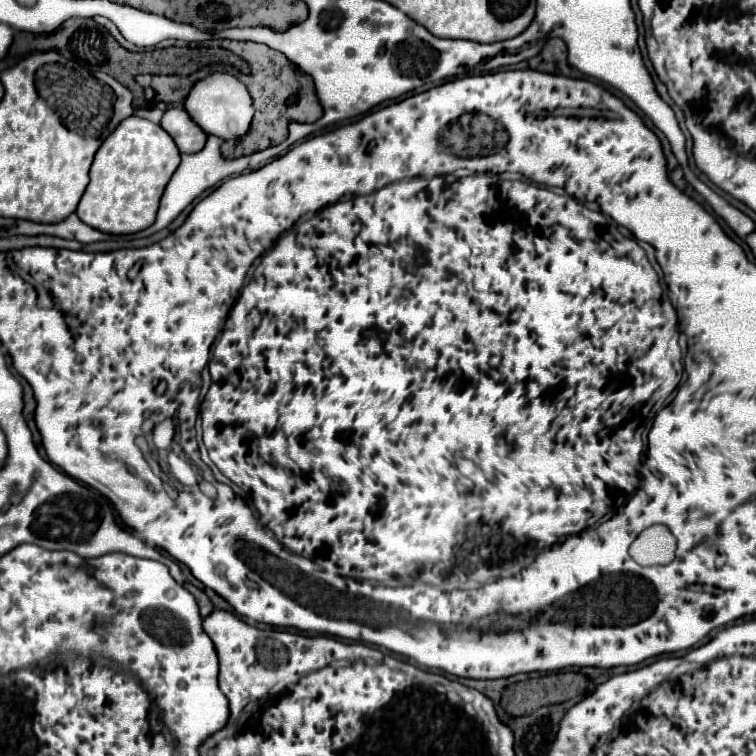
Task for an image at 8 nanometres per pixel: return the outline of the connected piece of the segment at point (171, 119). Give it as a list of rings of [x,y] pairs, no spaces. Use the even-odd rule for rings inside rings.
[[[167,109],[161,119],[161,127],[173,137],[181,153],[197,153],[205,147],[205,131],[193,123],[185,109]]]

